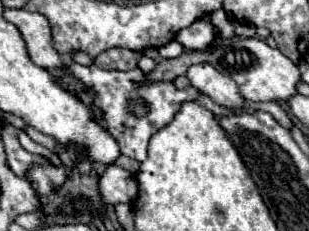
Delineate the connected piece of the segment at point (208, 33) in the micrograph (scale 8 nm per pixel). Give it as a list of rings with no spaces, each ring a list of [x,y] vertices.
[[[195,20],[189,28],[179,30],[175,40],[185,48],[185,50],[205,50],[211,46],[215,40],[215,30],[209,22],[205,20]]]

